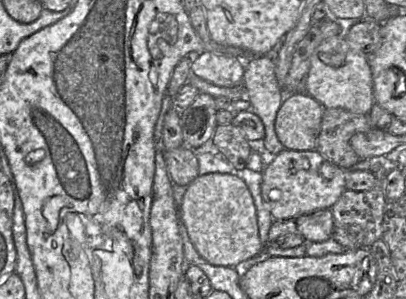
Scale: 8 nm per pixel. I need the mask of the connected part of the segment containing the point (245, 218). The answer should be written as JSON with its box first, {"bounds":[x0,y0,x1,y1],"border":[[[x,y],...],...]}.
{"bounds":[179,173,265,268],"border":[[[239,173],[199,175],[185,188],[179,218],[199,255],[213,266],[234,268],[265,248],[259,237],[252,195]]]}

